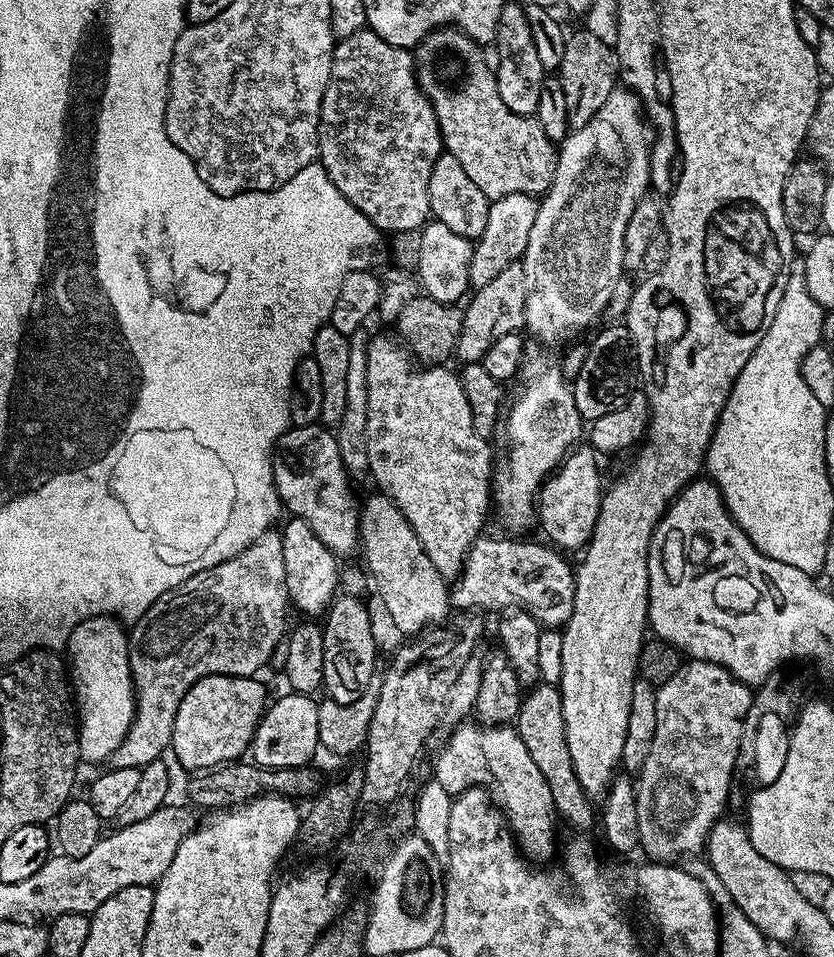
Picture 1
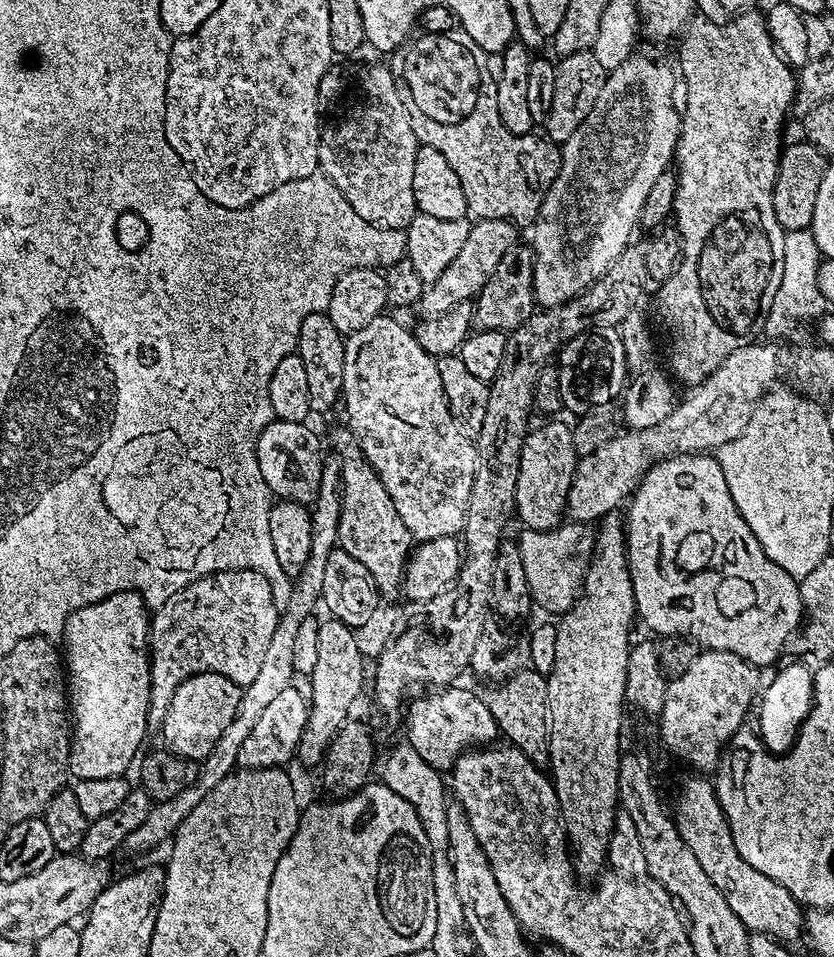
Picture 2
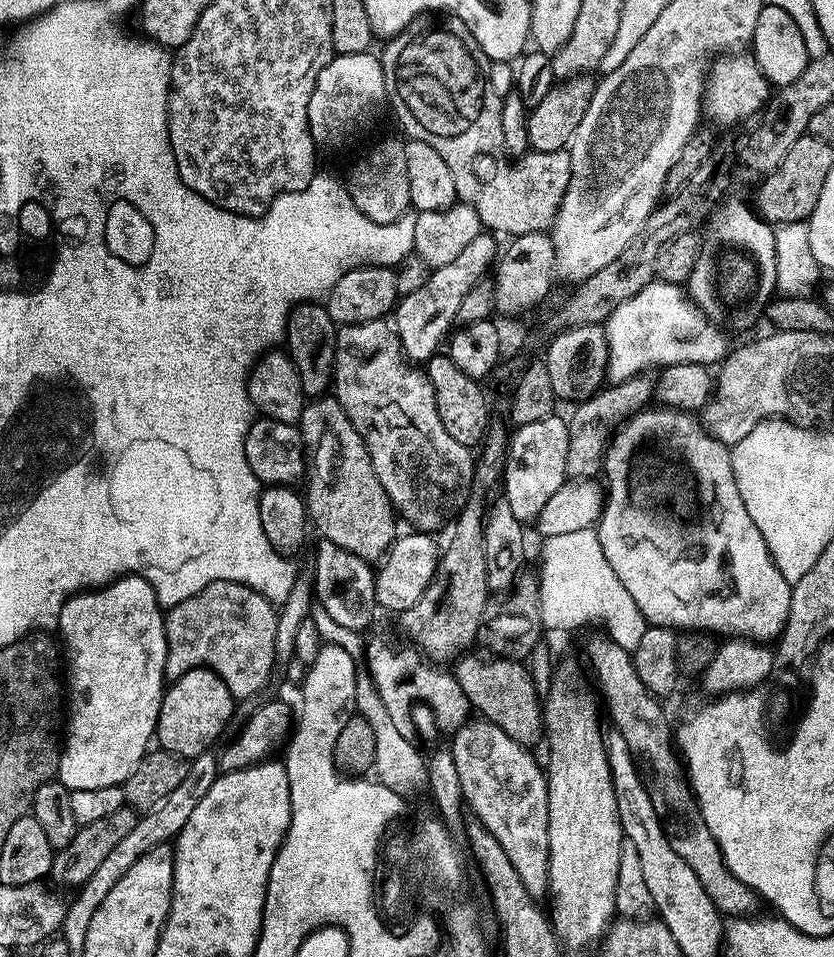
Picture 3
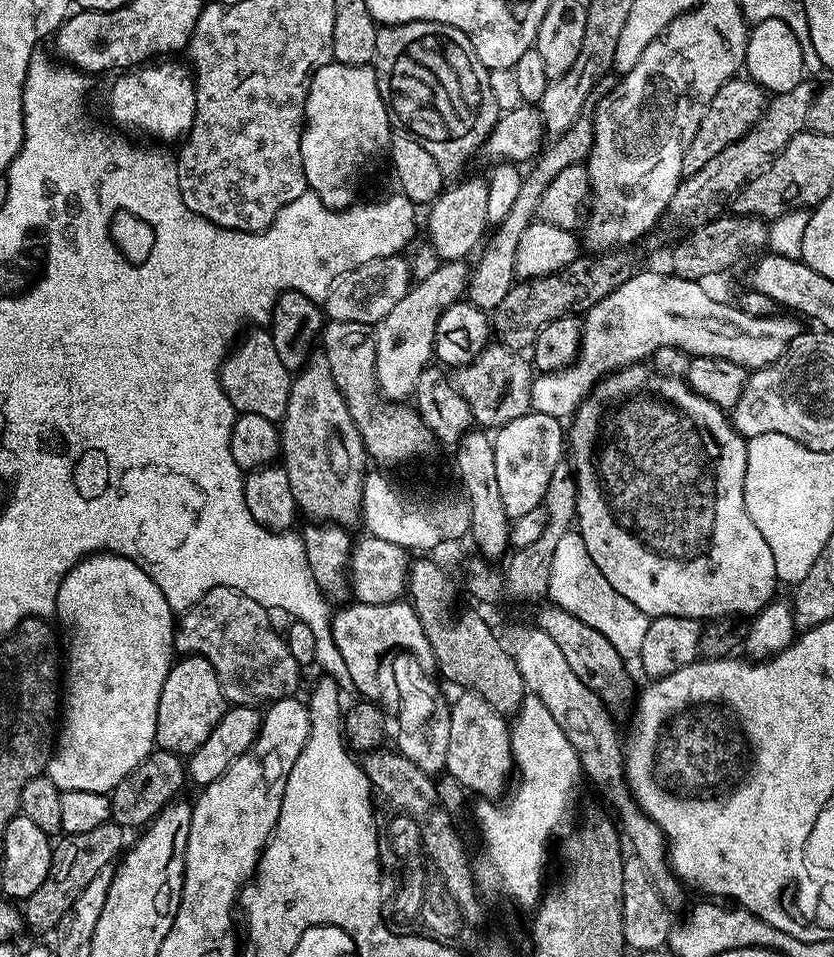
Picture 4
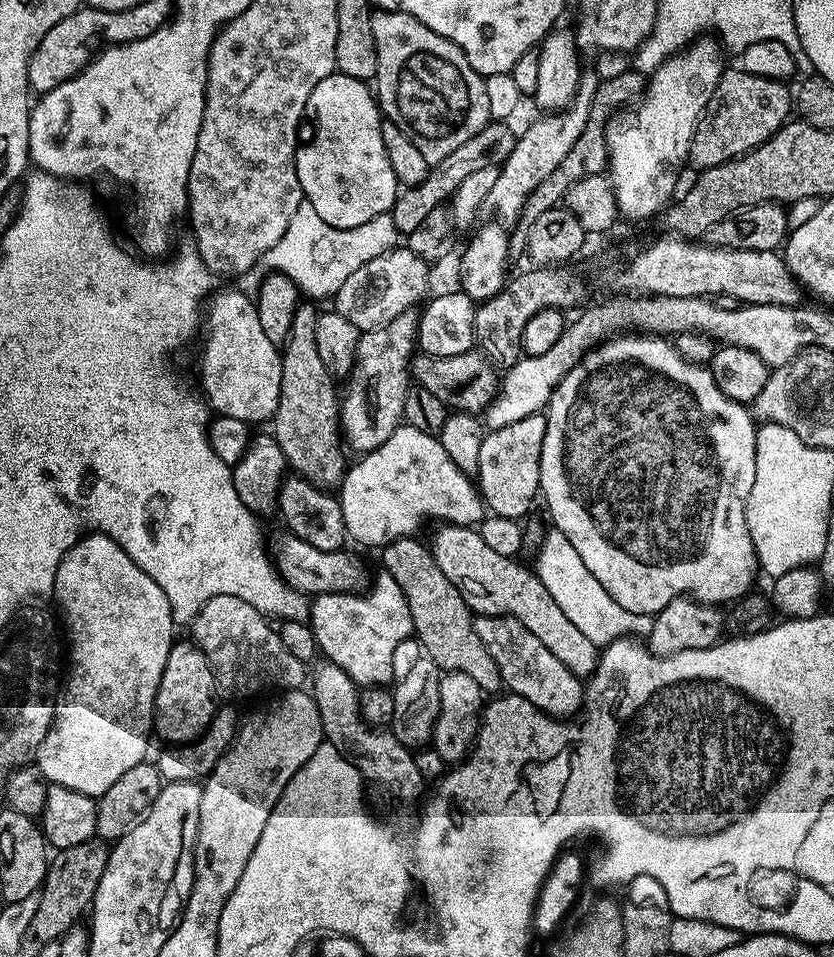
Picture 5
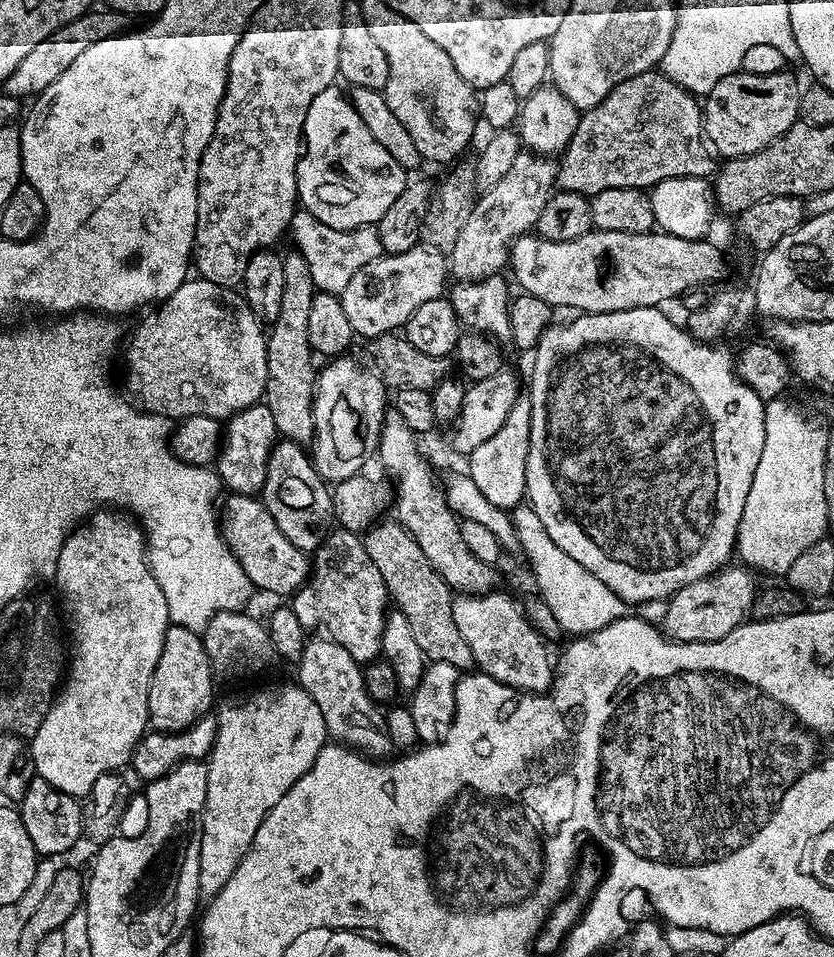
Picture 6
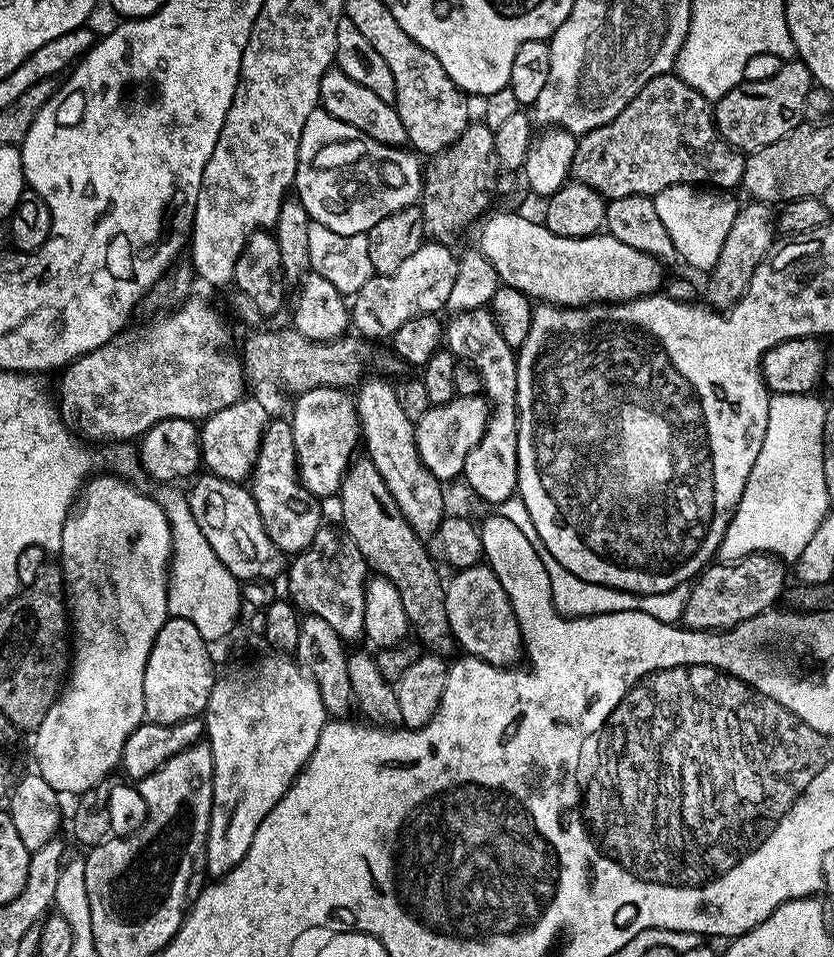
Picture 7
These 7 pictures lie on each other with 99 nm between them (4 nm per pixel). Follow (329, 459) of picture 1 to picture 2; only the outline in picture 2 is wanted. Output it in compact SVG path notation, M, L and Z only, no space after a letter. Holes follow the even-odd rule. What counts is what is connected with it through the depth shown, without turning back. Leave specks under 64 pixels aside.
M277 422L265 432L260 442L260 458L266 478L277 497L285 496L288 504L309 510L319 504L323 492L325 467L330 449L324 445L320 432L307 424Z

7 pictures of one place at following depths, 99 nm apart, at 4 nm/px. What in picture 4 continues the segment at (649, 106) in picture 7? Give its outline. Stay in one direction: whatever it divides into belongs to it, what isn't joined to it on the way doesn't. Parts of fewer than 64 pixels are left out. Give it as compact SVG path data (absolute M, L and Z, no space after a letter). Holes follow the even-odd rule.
M612 74L600 79L590 90L586 102L582 102L582 110L578 114L578 118L574 118L570 130L559 133L559 135L553 139L556 141L554 141L552 145L549 143L547 147L535 157L534 163L531 165L533 168L530 170L527 169L527 171L523 173L518 199L514 201L514 206L510 206L510 214L506 214L506 218L502 218L502 222L495 225L494 231L487 237L486 243L483 245L483 248L485 247L484 253L482 253L482 248L479 255L475 257L475 260L477 259L476 268L474 264L468 278L468 286L466 289L467 303L478 306L484 312L490 314L505 300L506 294L510 294L512 285L517 283L518 280L516 271L514 270L514 254L518 254L518 241L522 239L522 234L526 231L526 226L530 226L537 219L542 194L546 192L546 186L550 186L552 179L564 170L566 166L584 164L585 161L587 161L589 154L592 152L592 142L594 140L596 107L599 106L600 99L614 87L616 81L617 77Z

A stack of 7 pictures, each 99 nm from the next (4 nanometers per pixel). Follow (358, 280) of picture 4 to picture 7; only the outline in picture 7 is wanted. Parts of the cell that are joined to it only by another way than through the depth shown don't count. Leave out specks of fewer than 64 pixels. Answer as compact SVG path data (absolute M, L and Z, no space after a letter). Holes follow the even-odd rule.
M425 242L394 274L377 276L373 274L358 290L350 304L350 324L361 337L391 337L393 332L402 326L402 322L410 322L415 316L431 316L439 313L447 305L450 289L454 286L454 278L458 274L457 253L447 244Z

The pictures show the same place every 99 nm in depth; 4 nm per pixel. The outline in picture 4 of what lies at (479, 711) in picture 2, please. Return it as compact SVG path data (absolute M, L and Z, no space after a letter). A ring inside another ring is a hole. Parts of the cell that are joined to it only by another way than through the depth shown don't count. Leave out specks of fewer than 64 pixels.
M399 600L390 603L384 603L380 605L366 605L359 602L352 602L342 607L339 607L334 613L332 617L332 623L330 625L330 638L333 638L334 644L344 662L344 666L346 668L346 672L354 684L355 688L360 692L358 693L363 699L368 699L370 701L374 701L381 709L385 711L387 715L395 715L398 710L398 706L400 705L400 695L398 694L398 684L395 681L394 677L394 668L393 664L396 661L397 657L401 652L408 653L409 655L413 655L416 661L419 663L419 666L422 670L426 670L429 673L433 673L437 669L437 658L434 654L433 647L430 646L429 638L426 636L426 632L422 629L421 620L417 616L417 612L412 608L411 603L406 600Z

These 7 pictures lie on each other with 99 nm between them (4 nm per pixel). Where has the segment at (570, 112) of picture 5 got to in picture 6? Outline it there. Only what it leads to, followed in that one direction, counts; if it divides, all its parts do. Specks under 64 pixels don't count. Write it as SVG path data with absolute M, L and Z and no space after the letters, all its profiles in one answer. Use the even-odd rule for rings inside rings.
M521 151L506 176L492 189L479 193L466 226L458 234L458 242L454 242L454 250L446 256L453 281L484 280L505 271L512 243L535 229L550 193L556 188L556 166L555 159L537 158L531 151Z

